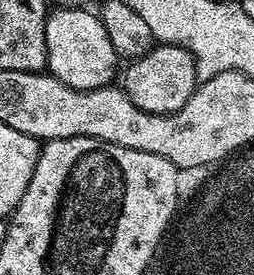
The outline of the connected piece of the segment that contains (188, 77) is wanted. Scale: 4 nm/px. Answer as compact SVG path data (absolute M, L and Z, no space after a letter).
M154 44L147 55L130 60L126 65L129 66L126 69L124 66L119 77L120 88L125 90L131 103L149 113L168 115L179 111L179 107L183 107L187 99L191 99L199 84L197 62L193 60L192 53L180 45Z

